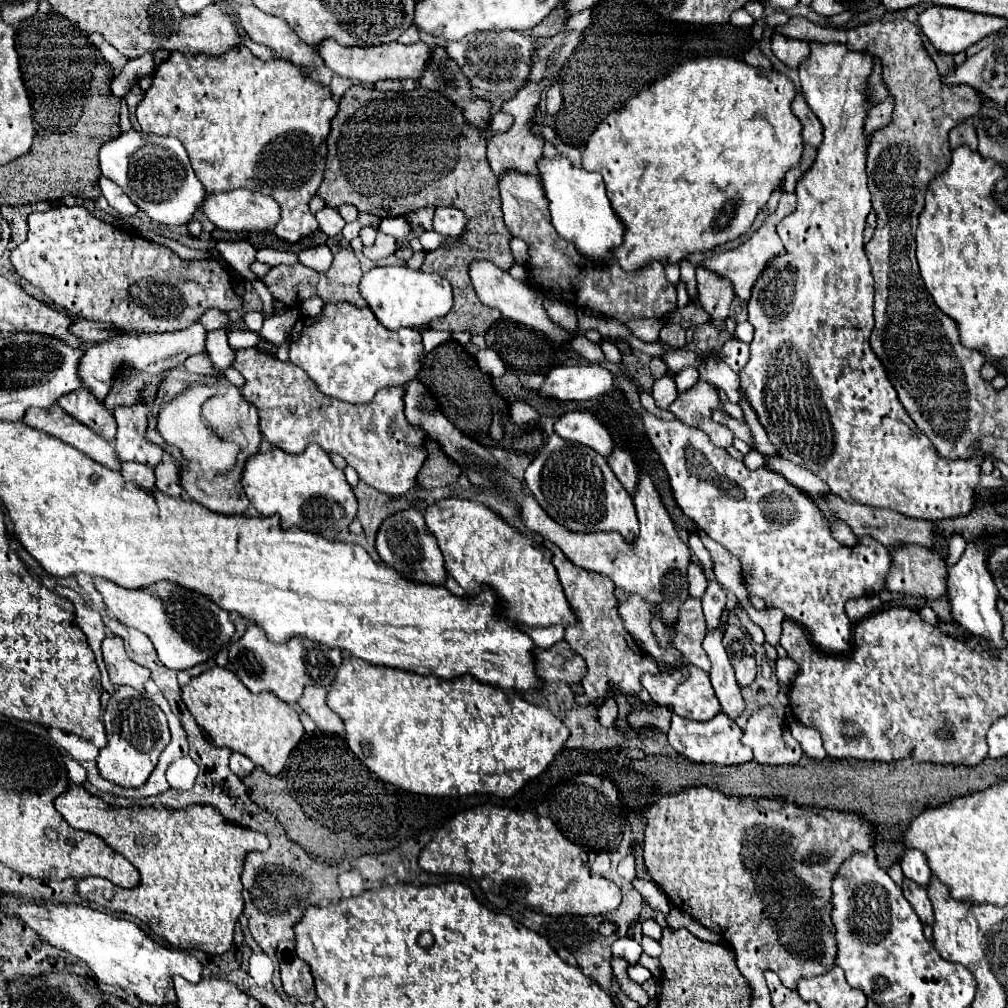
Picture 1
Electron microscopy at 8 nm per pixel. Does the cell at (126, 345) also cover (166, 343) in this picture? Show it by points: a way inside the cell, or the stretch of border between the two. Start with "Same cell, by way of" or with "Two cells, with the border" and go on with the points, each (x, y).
Same cell, by way of (132, 345)

